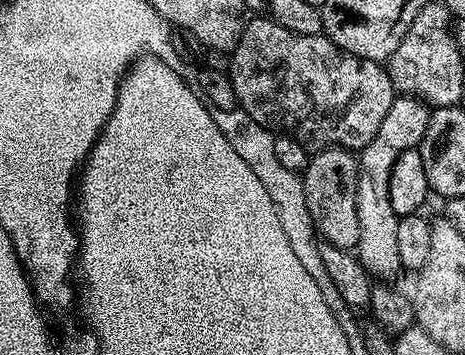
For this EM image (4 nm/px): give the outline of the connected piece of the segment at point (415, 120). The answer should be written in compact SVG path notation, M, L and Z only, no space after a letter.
M395 98L384 121L380 121L380 129L376 129L376 137L372 137L372 141L368 141L368 145L360 152L356 185L356 217L360 217L360 241L356 254L366 272L378 281L394 281L404 271L400 249L396 249L396 229L400 216L396 209L392 209L388 185L396 157L400 157L400 153L405 151L415 150L421 144L424 129L428 129L430 112L431 108L421 99Z

